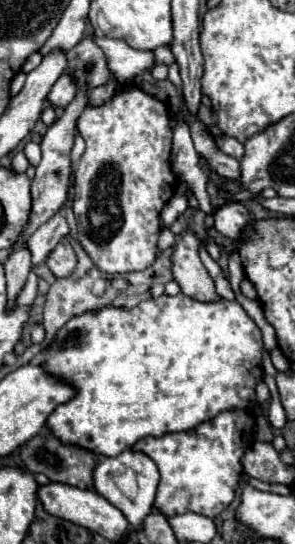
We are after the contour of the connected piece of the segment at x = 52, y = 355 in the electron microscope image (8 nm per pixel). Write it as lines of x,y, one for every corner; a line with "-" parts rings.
154,294
154,296
144,298
138,306
132,306
132,308
106,306
100,310
84,312
82,316
74,316
68,324
64,324
56,332
54,340
44,350
44,358
40,360
42,368
46,368
46,372
54,372
54,376
58,376
58,380
70,380
70,384
74,384
74,388
78,388
78,396
74,396
74,400
70,400
70,404
60,404
50,414
50,420
46,422
46,426
52,432
52,436
56,436
66,446
78,446
78,448
90,450
98,456
118,456
120,452
124,452
126,448
132,448
138,440
142,440
146,436
158,438
158,436
164,436
166,432
186,432
206,420
212,420
214,416
218,416
224,410
248,408
256,400
256,392
254,392
256,380
264,374
262,352
264,352
264,344
262,344
260,328
246,316
246,312
242,310
242,306
238,302
228,302
228,300
198,302
184,294
178,294
178,296

